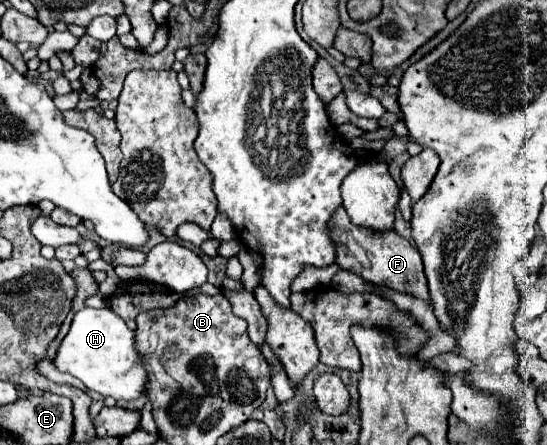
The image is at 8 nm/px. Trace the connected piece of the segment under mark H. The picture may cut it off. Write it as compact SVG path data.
M85 307L75 313L73 323L65 339L61 341L53 365L61 373L71 373L85 383L89 391L113 399L137 399L145 391L147 373L137 361L137 351L133 349L135 333L125 325L125 321L111 309L91 309Z

